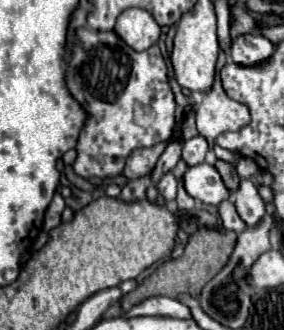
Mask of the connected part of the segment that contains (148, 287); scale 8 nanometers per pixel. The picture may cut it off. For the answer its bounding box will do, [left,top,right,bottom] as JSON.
[120,227,236,313]

